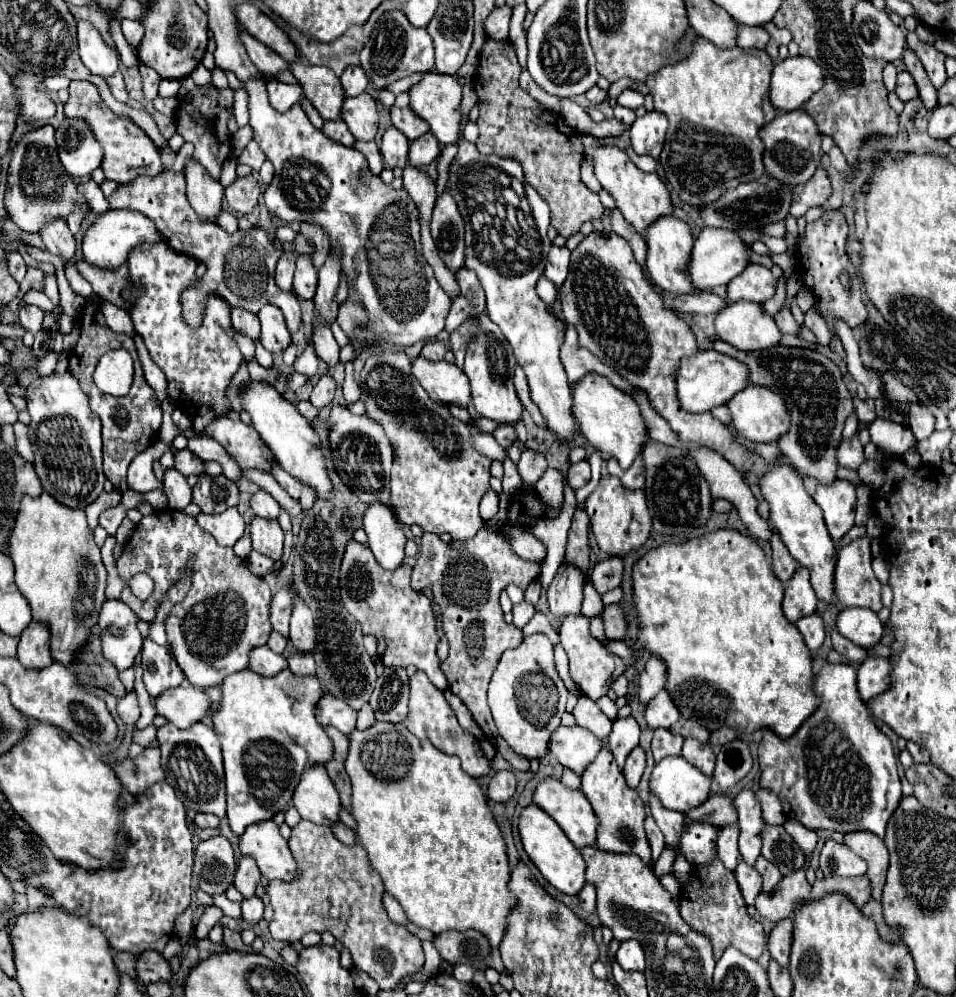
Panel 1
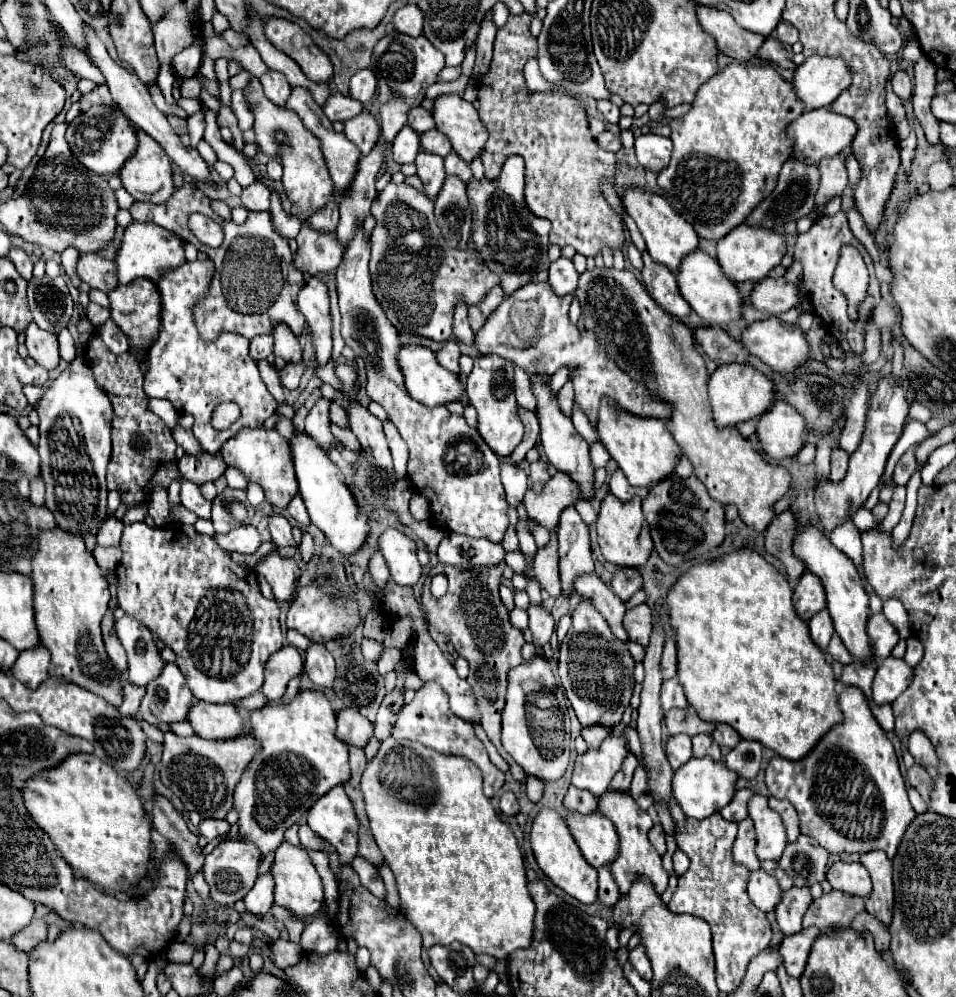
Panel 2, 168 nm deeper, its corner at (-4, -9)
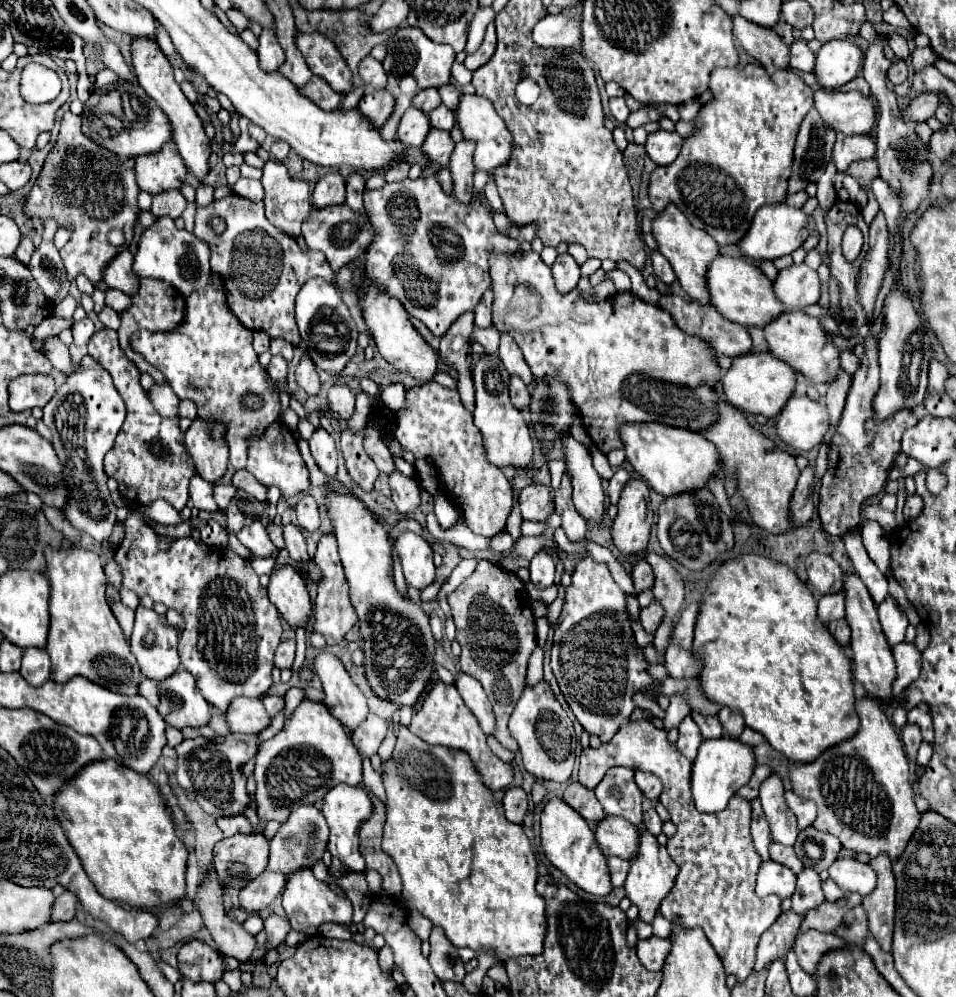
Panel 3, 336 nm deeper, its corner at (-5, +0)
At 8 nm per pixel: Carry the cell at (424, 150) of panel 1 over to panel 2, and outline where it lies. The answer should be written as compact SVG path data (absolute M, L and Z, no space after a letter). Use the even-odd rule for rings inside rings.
M437 128L427 130L425 134L421 134L421 148L425 152L433 152L433 154L441 154L445 158L445 154L451 152L451 142L445 134L437 132Z

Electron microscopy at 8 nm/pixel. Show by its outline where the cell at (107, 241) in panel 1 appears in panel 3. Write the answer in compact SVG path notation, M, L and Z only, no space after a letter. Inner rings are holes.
M158 217L154 225L144 229L136 255L132 273L136 277L152 277L160 281L168 281L174 285L182 295L190 295L196 289L204 289L210 277L210 249L206 243L202 243L194 233L188 233L186 229L180 231L174 225L174 219L170 217Z

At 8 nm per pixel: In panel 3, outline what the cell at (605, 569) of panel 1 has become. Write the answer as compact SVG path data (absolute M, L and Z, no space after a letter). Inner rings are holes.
M640 559L634 567L632 567L632 583L634 583L634 589L640 593L644 589L650 589L652 583L654 583L654 575L652 575L652 567L646 559Z

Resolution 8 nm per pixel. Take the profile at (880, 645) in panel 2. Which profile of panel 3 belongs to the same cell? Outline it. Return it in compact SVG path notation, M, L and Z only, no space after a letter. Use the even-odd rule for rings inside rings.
M886 597L878 605L878 617L880 617L880 625L882 625L882 631L884 631L886 639L888 639L888 643L892 647L902 643L906 627L908 627L908 619L902 613L900 605L892 597Z

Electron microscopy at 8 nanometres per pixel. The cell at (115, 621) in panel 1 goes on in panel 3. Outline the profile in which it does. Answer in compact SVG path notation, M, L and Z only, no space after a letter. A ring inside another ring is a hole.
M138 605L134 631L130 637L130 647L140 665L142 675L148 679L154 679L154 681L162 681L168 675L172 675L180 667L180 657L178 657L176 645L178 645L178 633L174 631L174 627L164 617L160 617L154 609L146 609L146 607Z

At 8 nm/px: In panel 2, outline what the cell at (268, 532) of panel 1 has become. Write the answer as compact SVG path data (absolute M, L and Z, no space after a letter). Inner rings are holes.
M275 552L267 554L265 560L257 566L257 572L265 576L273 590L273 598L277 602L293 602L297 592L297 580L299 580L299 566L295 560L281 558Z

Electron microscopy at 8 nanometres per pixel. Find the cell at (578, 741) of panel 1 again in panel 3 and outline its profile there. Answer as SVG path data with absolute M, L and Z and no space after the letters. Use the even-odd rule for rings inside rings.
M646 719L622 725L622 729L618 729L618 733L598 749L582 749L578 781L584 787L594 789L606 771L616 765L630 767L634 771L650 771L664 783L660 803L668 809L672 823L676 825L676 835L668 839L666 849L680 871L672 893L660 905L660 913L668 921L678 917L686 927L702 927L722 959L726 973L734 975L736 981L746 981L754 967L754 949L760 935L782 913L778 897L770 895L760 899L754 893L756 873L762 859L750 839L750 803L734 795L726 809L718 813L696 811L690 793L692 763L666 739L664 729L656 729Z

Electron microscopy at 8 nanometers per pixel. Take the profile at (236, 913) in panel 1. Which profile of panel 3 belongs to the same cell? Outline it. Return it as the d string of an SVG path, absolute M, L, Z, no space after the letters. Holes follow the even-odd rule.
M273 914L264 921L264 928L268 935L268 939L266 940L266 952L269 952L284 941L291 930L291 925L288 919L285 920Z

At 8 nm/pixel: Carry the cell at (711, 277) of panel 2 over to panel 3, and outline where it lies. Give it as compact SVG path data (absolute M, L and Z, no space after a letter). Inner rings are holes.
M720 255L716 257L706 271L706 285L708 285L708 297L710 297L710 305L726 319L740 323L744 327L764 327L766 321L782 315L784 305L774 297L772 291L772 281L766 279L760 269L746 261L746 259L734 259L734 257L726 257Z

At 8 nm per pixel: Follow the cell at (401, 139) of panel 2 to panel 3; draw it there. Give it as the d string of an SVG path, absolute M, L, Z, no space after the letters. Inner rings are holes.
M410 107L400 119L396 137L398 141L402 141L402 145L406 145L406 149L416 149L422 145L428 131L430 131L428 115L420 113L416 107Z

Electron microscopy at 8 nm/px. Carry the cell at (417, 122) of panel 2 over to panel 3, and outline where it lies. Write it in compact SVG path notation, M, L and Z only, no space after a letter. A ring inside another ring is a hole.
M434 87L420 91L420 93L414 97L414 101L412 101L412 105L414 105L416 109L424 111L424 113L434 111L440 103L442 103L442 101L440 101L440 95L438 95L438 91L436 91Z

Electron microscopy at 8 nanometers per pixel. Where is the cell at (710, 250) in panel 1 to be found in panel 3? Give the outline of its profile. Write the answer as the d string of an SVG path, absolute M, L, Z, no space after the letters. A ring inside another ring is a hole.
M762 205L754 219L752 225L748 229L748 233L744 233L744 237L736 243L736 247L740 249L740 253L746 259L752 261L774 261L782 255L790 255L794 249L798 249L808 237L806 231L806 213L802 209L792 209L788 205Z

